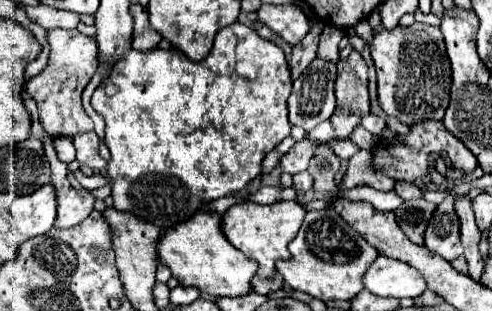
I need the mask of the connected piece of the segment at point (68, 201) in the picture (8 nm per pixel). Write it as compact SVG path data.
M45 136L41 138L45 146L45 154L49 158L51 170L51 182L57 190L57 228L71 228L79 222L83 222L93 212L95 198L85 188L73 188L69 180L68 164L63 164L57 157L53 138Z

